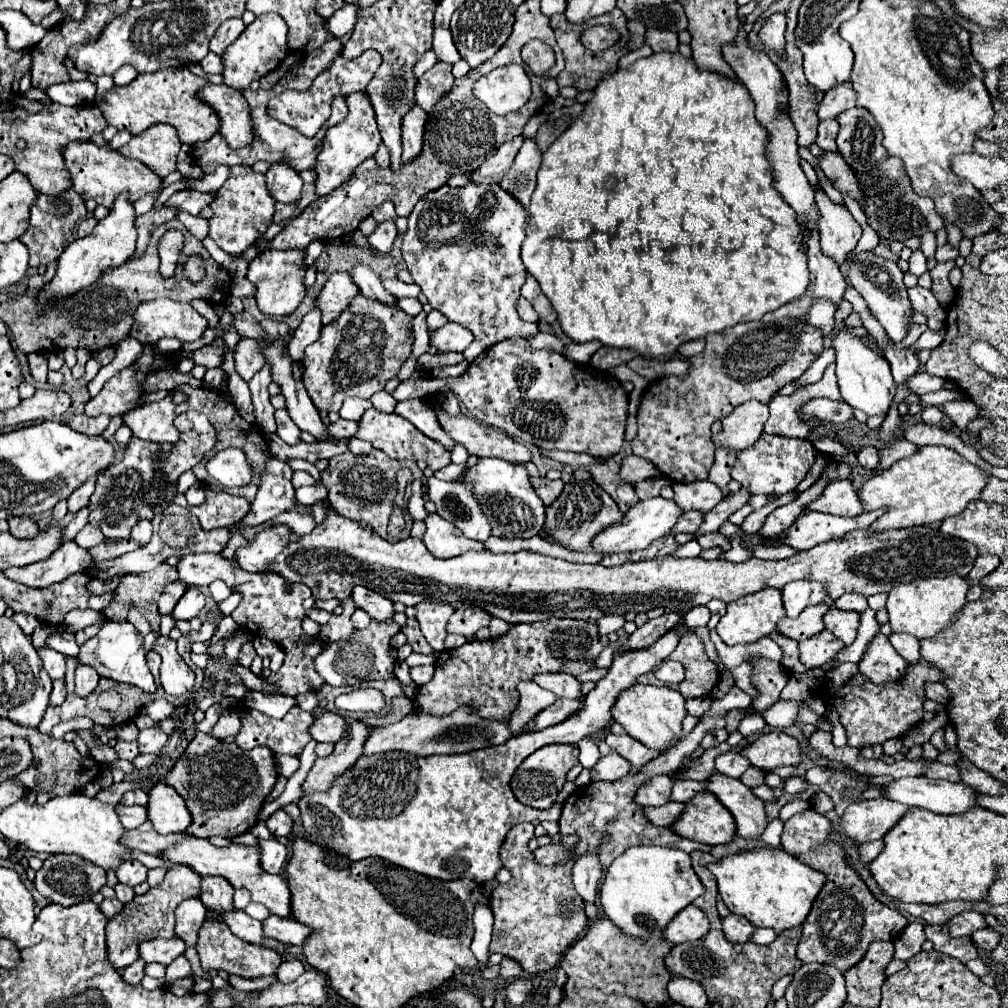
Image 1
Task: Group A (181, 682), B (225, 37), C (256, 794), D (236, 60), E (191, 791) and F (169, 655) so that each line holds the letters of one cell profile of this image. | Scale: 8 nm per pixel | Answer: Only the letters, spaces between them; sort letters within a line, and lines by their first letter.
A F
B
C E
D

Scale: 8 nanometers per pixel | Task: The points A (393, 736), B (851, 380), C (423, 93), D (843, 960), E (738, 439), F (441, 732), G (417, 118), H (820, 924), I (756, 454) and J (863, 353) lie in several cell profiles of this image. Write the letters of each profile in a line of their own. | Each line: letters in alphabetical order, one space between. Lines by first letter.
A F
B J
C
D H
E
G
I

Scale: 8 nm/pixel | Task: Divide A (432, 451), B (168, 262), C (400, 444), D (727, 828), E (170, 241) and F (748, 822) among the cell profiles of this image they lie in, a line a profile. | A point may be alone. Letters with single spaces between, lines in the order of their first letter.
A C
B E
D
F

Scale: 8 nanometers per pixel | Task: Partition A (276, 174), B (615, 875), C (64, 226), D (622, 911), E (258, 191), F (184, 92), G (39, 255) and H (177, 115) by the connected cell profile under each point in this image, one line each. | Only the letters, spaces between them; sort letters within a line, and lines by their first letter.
A
B D
C G
E
F H

